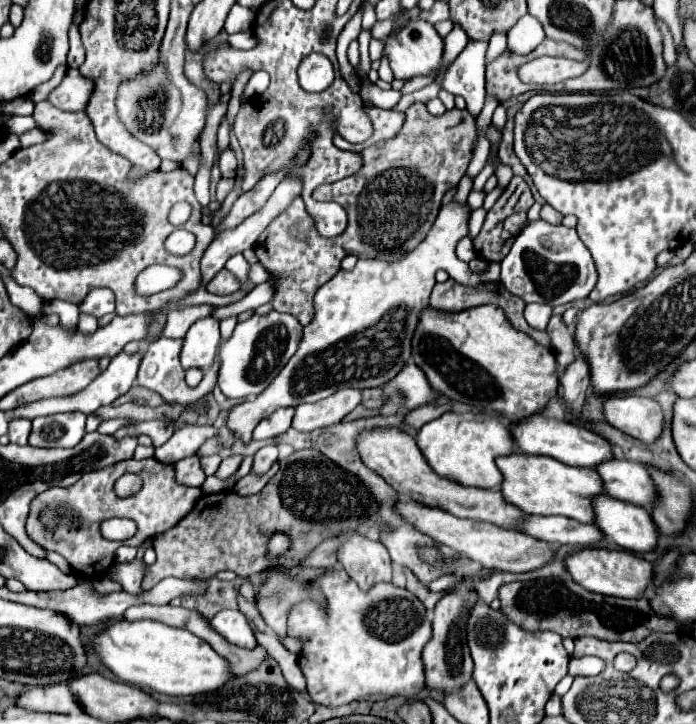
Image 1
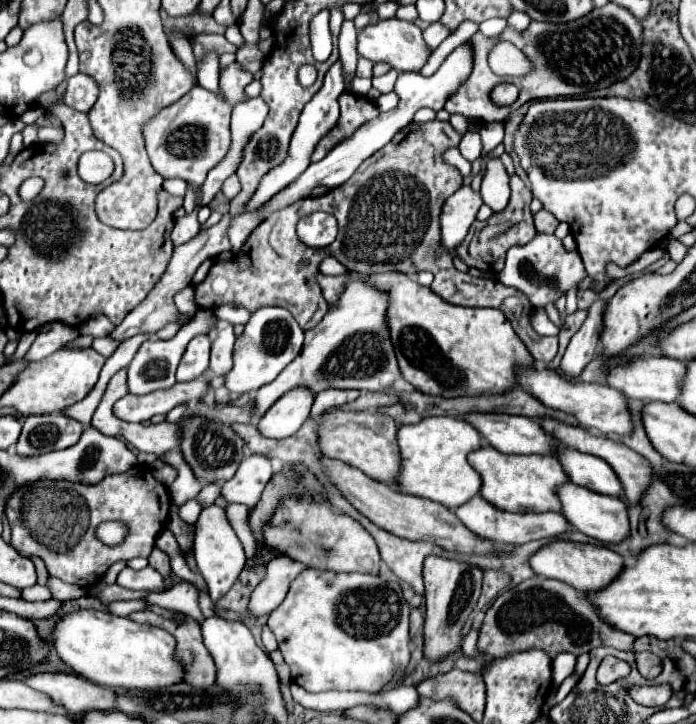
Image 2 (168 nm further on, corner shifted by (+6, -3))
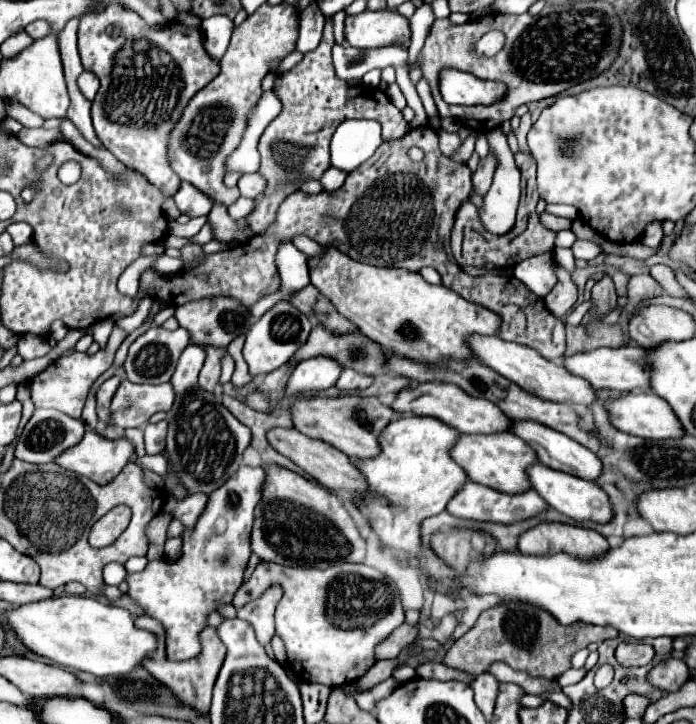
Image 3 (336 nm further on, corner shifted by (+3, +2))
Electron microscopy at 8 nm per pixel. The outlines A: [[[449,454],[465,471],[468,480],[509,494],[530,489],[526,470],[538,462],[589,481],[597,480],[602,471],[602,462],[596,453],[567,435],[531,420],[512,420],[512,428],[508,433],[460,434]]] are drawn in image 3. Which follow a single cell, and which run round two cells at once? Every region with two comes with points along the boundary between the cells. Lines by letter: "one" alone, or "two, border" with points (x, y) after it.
A: two, border (511, 431), (532, 449), (538, 461)

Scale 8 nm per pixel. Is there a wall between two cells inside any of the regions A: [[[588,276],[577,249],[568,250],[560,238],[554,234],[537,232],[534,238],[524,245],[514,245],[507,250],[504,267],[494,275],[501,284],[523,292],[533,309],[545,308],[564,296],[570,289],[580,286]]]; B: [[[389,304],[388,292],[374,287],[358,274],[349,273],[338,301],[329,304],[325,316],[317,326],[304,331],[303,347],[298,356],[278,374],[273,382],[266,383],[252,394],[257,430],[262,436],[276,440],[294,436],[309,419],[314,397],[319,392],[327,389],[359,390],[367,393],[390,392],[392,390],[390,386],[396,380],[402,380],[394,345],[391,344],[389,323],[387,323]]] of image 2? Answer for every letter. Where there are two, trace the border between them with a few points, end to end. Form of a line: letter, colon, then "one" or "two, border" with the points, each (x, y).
A: one
B: two, border (315, 394), (306, 387), (290, 389), (257, 418)

